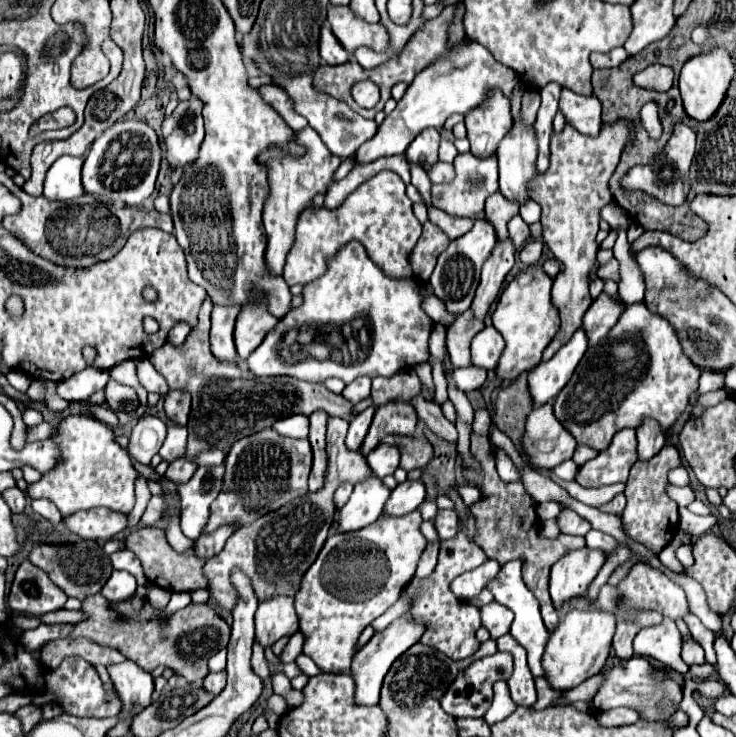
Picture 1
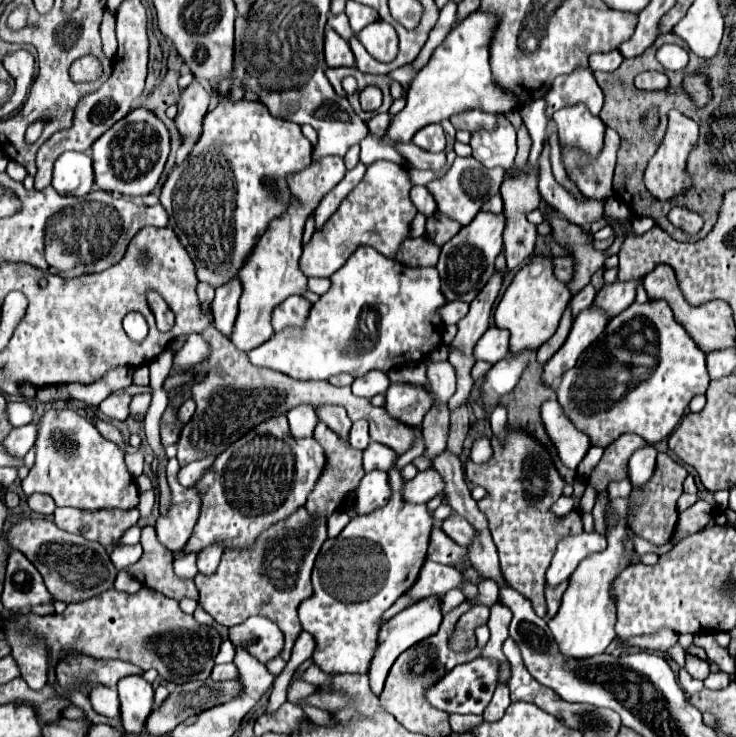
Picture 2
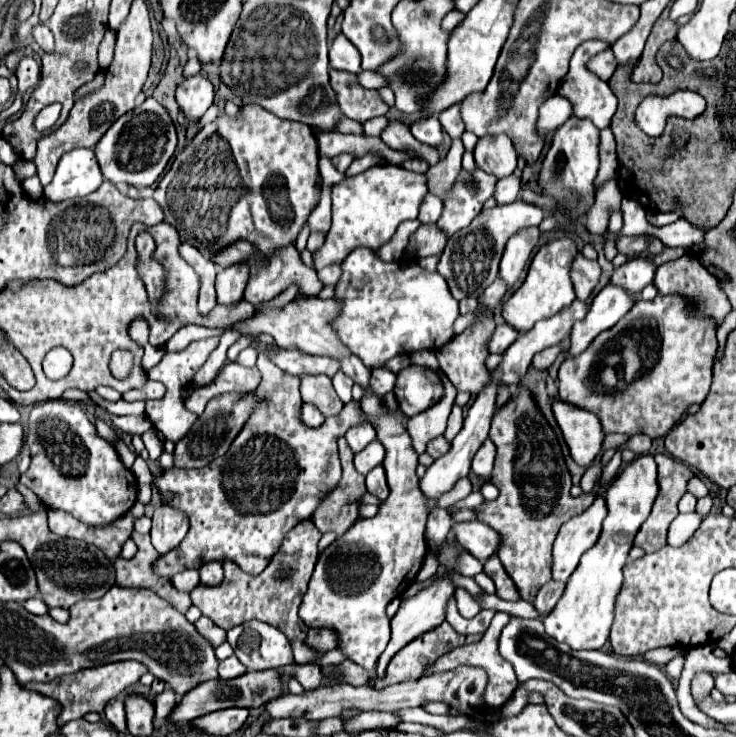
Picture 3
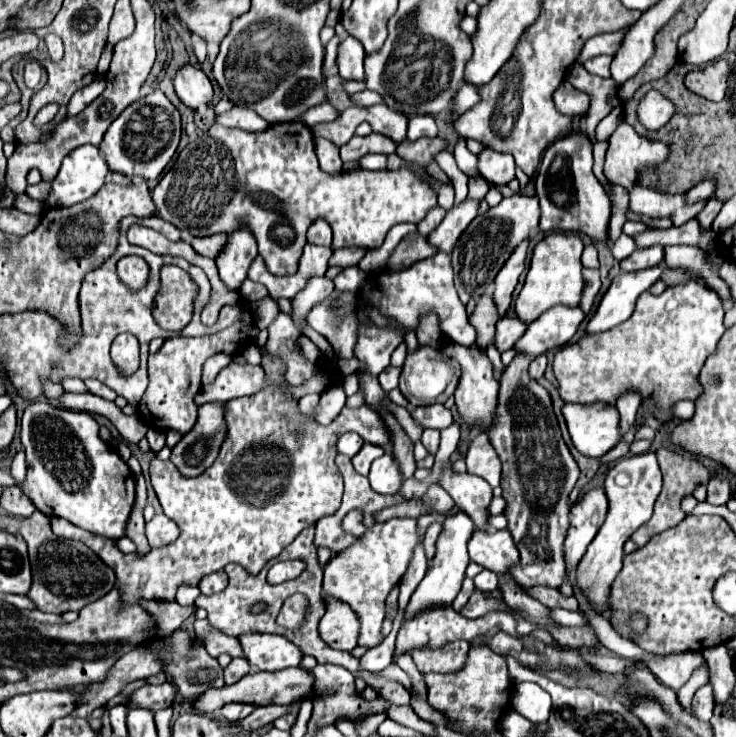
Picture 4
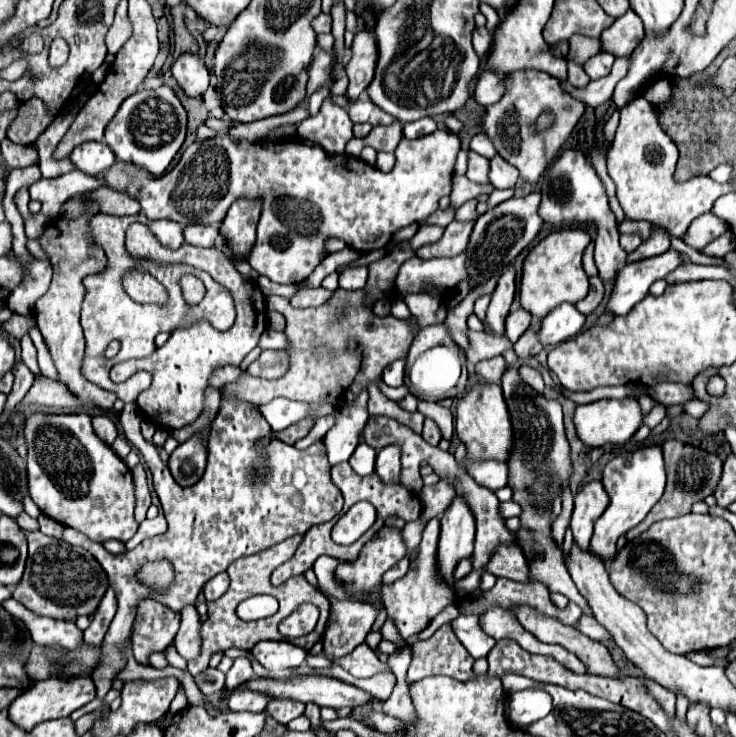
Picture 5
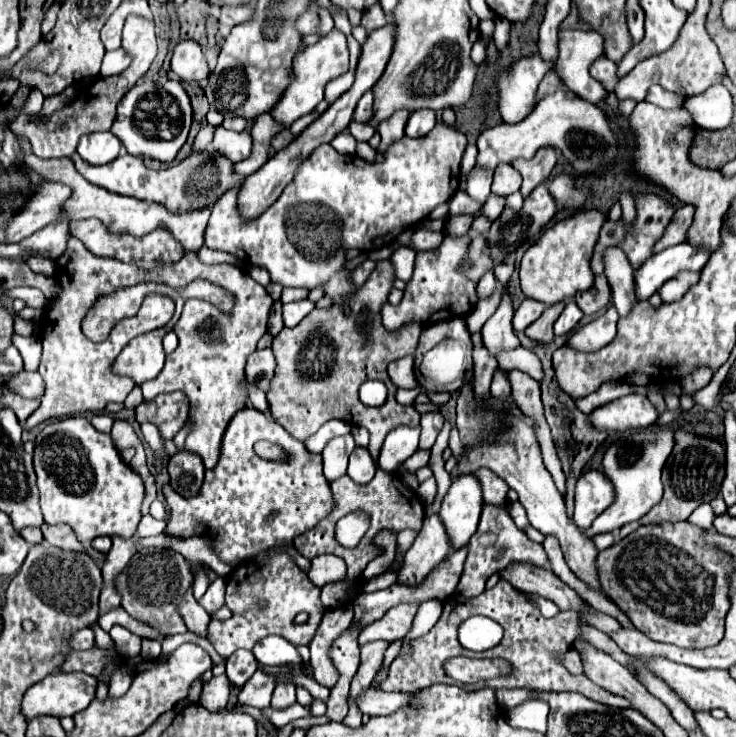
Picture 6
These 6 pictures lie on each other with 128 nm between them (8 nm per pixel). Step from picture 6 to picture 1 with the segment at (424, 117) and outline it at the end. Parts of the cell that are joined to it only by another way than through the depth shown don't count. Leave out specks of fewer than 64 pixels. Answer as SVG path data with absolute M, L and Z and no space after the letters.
M428 128L422 134L418 134L416 140L408 146L406 160L428 170L430 164L434 166L438 162L438 144L440 144L440 132L436 128Z

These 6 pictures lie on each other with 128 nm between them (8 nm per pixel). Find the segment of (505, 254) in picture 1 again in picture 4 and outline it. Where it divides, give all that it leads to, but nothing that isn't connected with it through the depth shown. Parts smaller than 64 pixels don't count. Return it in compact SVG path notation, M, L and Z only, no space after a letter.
M444 344L440 352L460 364L462 376L458 380L454 398L460 412L460 418L472 426L472 424L484 424L484 432L490 430L494 410L496 410L496 396L498 396L498 380L492 376L492 362L488 360L486 352L482 352L476 344L474 346L460 346L460 344Z

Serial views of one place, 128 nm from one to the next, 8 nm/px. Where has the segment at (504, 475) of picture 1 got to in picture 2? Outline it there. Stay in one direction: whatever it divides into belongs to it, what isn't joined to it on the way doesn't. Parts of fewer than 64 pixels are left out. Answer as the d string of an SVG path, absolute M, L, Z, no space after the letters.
M498 405L489 417L493 434L498 437L501 444L505 441L505 427L507 425L507 410L505 406Z

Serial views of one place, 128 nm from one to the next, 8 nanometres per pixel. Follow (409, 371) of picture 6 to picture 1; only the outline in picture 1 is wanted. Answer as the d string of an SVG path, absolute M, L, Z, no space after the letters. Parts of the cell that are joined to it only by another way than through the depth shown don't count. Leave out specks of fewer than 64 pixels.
M362 376L362 378L356 378L352 384L348 384L344 390L342 390L342 396L346 400L350 400L352 404L358 404L360 400L368 398L370 396L370 378L368 376Z

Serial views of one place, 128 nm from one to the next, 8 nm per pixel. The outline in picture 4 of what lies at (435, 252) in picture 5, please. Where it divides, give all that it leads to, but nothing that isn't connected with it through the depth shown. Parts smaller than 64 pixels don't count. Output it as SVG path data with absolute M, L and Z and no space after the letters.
M470 198L452 206L444 216L444 220L440 222L440 226L428 234L428 240L432 242L432 246L440 248L442 252L452 252L452 244L456 244L456 240L472 222L472 218L476 218L478 206L480 206L480 200L470 200Z

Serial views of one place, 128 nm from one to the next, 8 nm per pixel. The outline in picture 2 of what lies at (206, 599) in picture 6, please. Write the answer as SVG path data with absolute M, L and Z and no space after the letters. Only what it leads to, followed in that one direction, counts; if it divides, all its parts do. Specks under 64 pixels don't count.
M212 544L204 550L200 550L198 552L198 570L202 574L212 574L218 568L220 556L222 556L222 546L220 544Z

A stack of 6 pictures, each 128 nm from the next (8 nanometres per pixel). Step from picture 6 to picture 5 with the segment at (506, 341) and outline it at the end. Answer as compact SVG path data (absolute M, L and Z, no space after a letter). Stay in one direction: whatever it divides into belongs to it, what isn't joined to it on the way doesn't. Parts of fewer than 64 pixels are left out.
M510 264L502 276L498 278L498 286L496 290L492 292L492 300L490 300L490 308L488 308L488 314L486 314L486 322L488 326L502 336L504 332L504 318L508 316L510 312L510 304L514 300L514 280L516 280L516 268L514 264Z

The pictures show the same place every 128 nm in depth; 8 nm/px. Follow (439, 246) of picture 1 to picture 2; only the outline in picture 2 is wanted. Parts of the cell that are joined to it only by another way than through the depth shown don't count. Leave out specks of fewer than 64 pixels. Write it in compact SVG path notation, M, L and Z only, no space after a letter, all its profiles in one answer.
M420 236L420 238L408 238L400 246L396 260L412 268L424 268L424 266L434 266L438 262L438 254L440 248L436 248L434 242L430 244L426 236Z

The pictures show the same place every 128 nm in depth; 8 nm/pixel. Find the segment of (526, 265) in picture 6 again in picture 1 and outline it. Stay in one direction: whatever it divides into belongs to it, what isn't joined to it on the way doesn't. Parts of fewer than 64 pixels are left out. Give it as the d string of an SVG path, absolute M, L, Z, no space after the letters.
M534 264L528 270L520 272L500 294L496 310L492 312L494 328L506 340L506 348L496 366L496 376L500 380L514 380L526 370L536 368L538 362L542 360L544 348L558 332L560 318L552 304L550 290L552 290L552 278L542 270L540 264Z

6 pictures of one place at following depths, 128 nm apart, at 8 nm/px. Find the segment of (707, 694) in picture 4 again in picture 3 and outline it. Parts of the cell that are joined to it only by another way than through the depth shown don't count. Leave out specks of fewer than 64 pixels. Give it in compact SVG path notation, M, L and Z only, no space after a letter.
M698 672L692 678L692 694L698 696L698 700L706 694L710 694L710 690L714 688L714 678L708 672Z

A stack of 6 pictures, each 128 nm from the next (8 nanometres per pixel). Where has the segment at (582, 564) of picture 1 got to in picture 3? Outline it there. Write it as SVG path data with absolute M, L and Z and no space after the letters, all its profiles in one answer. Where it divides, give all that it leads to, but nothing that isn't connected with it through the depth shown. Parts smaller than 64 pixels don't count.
M596 496L590 508L586 508L580 516L574 516L560 528L554 540L554 580L568 582L568 576L572 576L576 564L580 562L580 556L598 542L604 516L606 502L602 496Z

